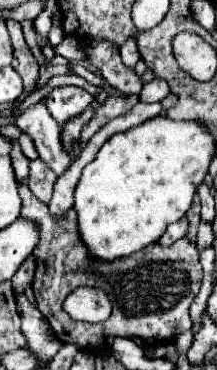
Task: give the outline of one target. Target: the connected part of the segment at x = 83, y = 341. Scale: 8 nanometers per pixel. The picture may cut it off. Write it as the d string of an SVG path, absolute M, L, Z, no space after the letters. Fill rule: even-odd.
M19 183L19 195L23 199L21 217L33 219L41 227L41 241L33 251L33 255L37 257L33 291L37 309L45 315L57 339L61 339L63 343L75 343L83 351L103 353L109 351L113 337L131 337L139 341L143 349L149 349L159 341L177 337L193 325L189 317L189 305L197 297L201 285L201 263L193 243L189 243L187 239L179 239L171 247L151 243L143 247L143 251L137 251L135 255L123 259L91 259L89 249L79 237L77 213L73 209L69 209L63 219L55 221L51 219L47 205L41 203L27 185ZM77 287L97 287L107 291L113 303L113 313L101 325L103 331L89 331L85 323L73 321L63 311L61 305L65 297Z

